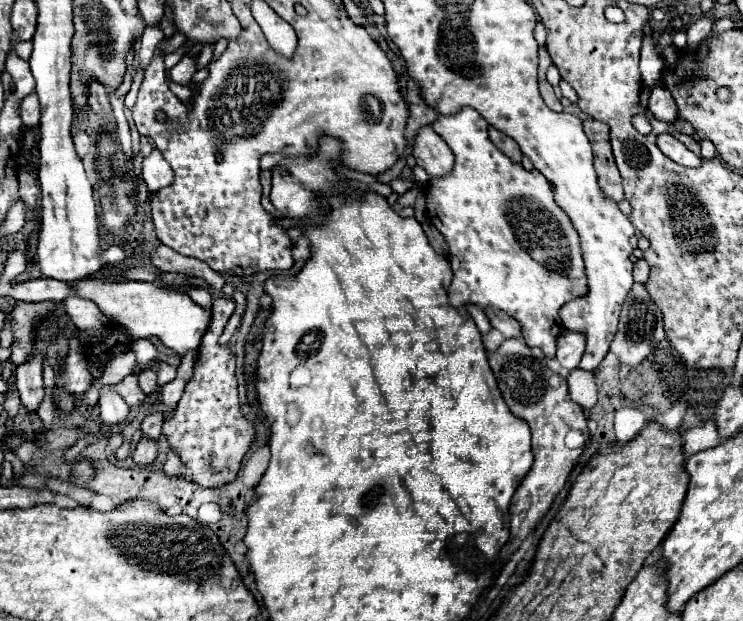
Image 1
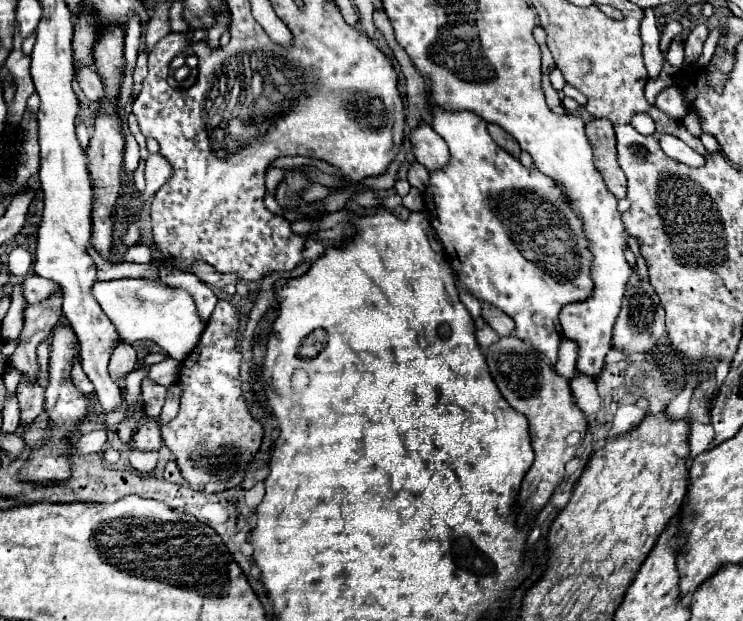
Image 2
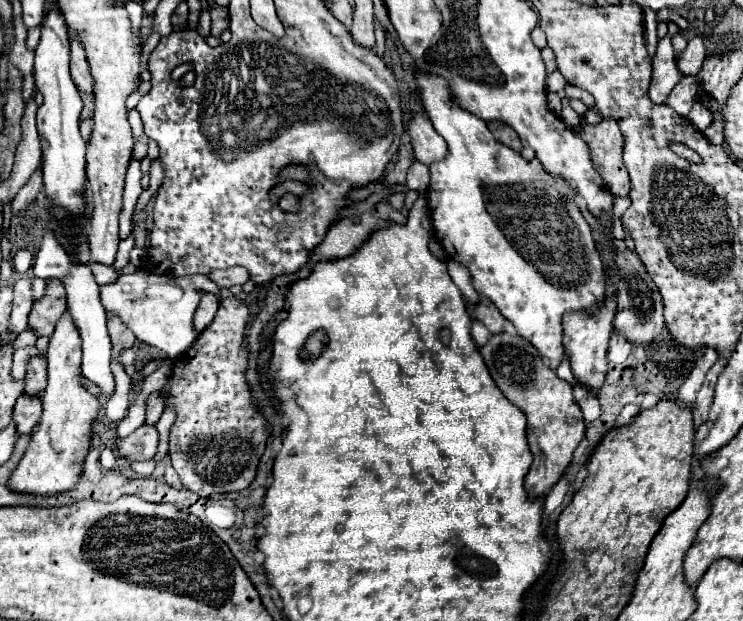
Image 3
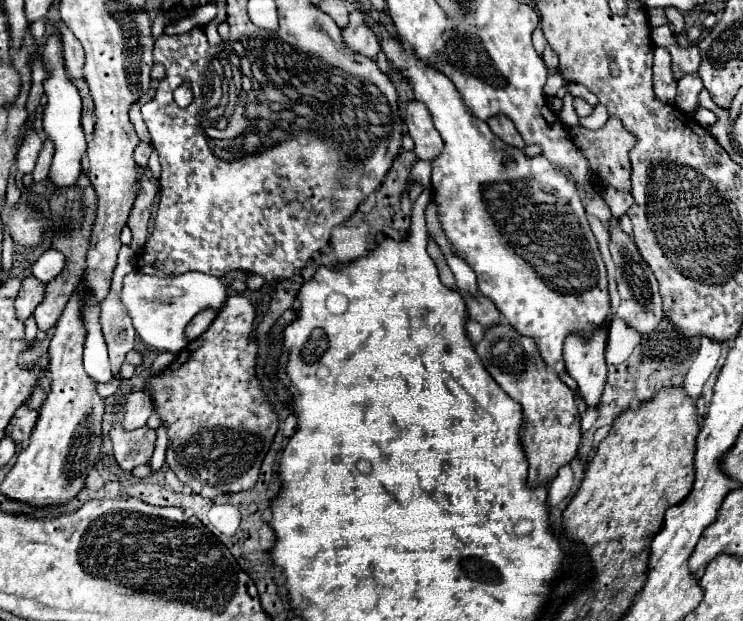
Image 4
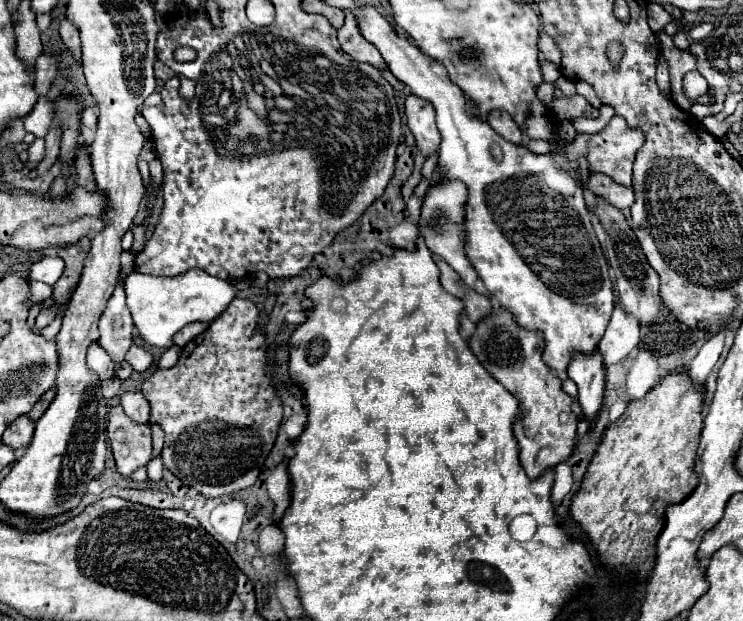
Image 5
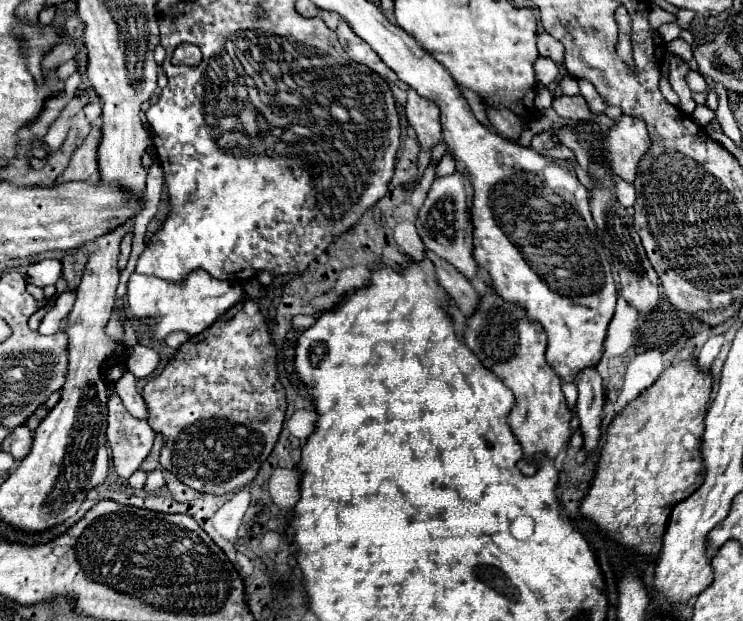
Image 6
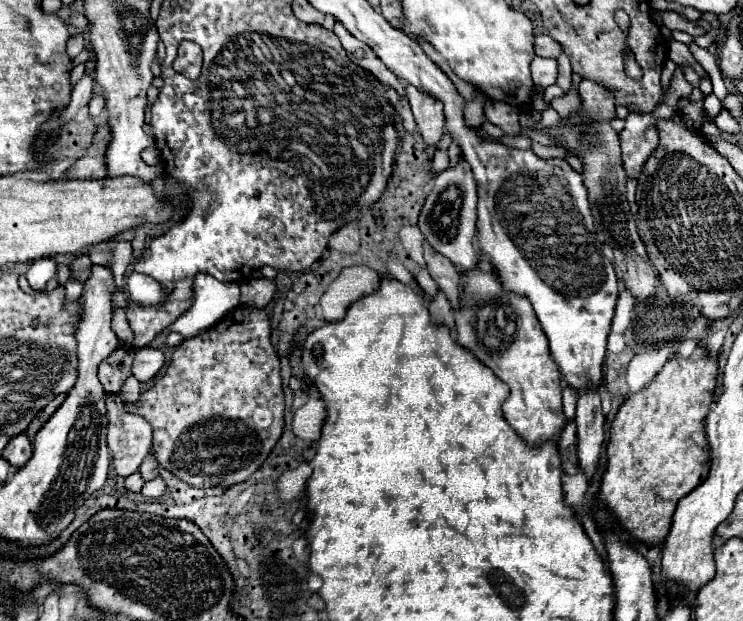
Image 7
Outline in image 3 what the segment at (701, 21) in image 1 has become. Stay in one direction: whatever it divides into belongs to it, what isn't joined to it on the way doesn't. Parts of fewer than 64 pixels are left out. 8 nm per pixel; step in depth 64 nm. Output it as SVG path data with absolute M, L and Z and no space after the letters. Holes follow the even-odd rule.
M696 34L688 40L688 46L686 50L678 56L676 64L680 68L682 74L690 74L690 76L696 76L702 68L702 62L704 62L704 54L706 54L706 48L704 48L704 34Z

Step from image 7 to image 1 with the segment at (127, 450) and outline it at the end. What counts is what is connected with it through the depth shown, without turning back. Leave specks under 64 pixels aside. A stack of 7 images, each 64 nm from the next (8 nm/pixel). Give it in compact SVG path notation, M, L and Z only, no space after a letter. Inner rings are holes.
M152 412L142 420L142 432L144 436L150 436L152 440L158 440L158 436L162 434L162 424L166 422L166 414L164 412Z

